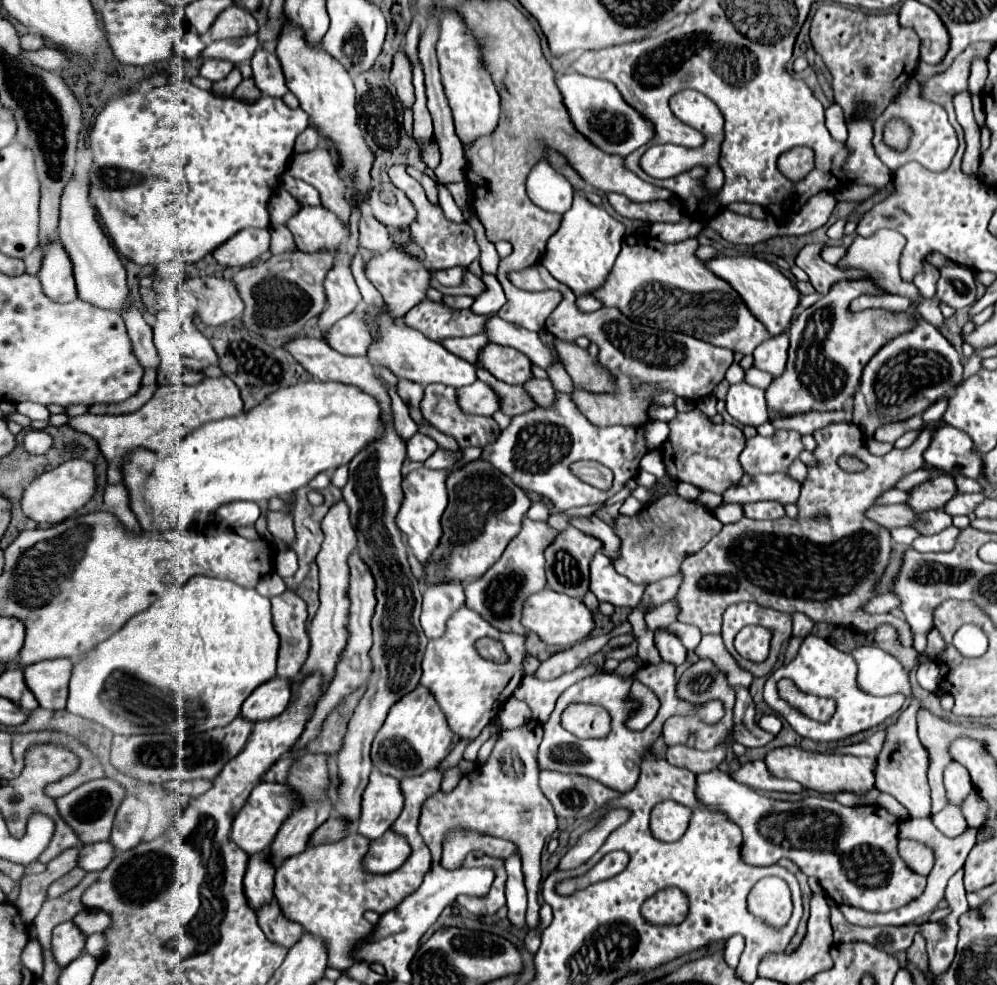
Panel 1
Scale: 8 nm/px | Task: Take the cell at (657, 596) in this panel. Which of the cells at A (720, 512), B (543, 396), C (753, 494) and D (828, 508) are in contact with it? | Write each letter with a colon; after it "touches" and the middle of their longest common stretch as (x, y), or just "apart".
A: apart
B: apart
C: apart
D: touches (681, 582)

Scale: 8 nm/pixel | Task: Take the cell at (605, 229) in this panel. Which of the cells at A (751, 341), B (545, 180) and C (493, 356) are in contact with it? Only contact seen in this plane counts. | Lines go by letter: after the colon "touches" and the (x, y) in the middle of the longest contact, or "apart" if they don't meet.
A: touches (612, 266)
B: touches (571, 202)
C: apart

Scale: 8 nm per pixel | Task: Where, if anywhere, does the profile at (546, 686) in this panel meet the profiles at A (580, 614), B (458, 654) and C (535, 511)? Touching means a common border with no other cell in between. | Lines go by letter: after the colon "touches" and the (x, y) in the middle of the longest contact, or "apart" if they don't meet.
A: apart
B: touches (520, 682)
C: apart

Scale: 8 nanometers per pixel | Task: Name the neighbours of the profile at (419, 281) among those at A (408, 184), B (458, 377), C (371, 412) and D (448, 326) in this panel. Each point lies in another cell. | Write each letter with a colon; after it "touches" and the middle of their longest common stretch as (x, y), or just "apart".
A: touches (427, 265)
B: touches (392, 313)
C: apart
D: touches (413, 307)

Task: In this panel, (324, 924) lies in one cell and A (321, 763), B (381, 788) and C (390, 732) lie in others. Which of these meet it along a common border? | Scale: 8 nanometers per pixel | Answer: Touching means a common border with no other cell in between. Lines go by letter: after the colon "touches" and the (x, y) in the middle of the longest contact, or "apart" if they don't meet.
A: touches (292, 856)
B: touches (403, 804)
C: touches (419, 774)

